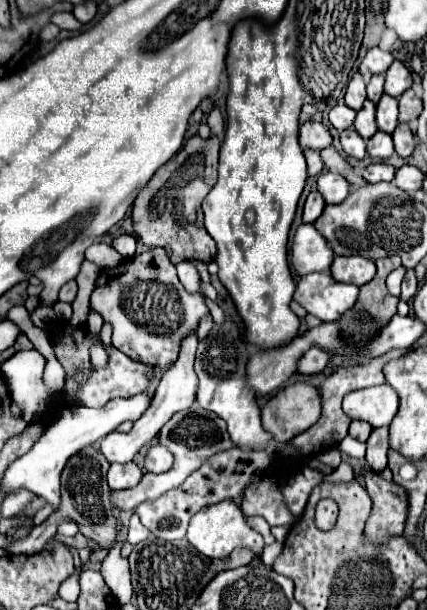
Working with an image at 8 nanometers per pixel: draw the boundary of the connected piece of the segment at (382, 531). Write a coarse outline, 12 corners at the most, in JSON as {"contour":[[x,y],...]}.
{"contour":[[365,471],[373,513],[365,535],[381,543],[403,535],[409,507],[405,489]]}

